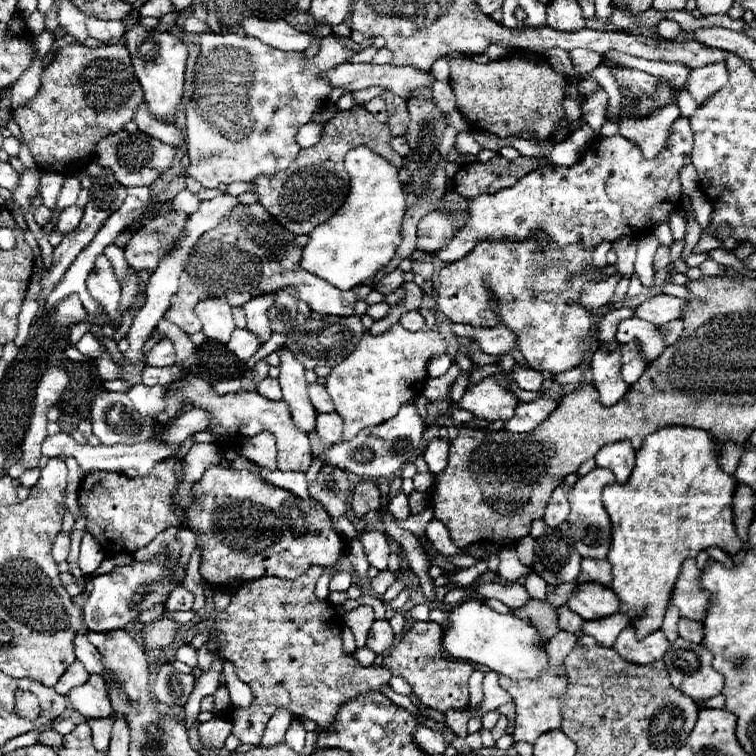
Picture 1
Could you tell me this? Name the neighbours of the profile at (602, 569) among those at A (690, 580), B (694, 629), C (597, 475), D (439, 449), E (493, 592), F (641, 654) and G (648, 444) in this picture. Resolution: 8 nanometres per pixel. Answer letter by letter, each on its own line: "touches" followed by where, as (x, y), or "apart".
A: apart
B: apart
C: touches (594, 558)
D: apart
E: apart
F: apart
G: touches (610, 570)

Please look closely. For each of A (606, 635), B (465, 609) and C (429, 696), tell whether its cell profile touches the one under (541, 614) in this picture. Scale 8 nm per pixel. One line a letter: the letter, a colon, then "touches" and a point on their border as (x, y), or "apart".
A: apart
B: touches (528, 624)
C: apart

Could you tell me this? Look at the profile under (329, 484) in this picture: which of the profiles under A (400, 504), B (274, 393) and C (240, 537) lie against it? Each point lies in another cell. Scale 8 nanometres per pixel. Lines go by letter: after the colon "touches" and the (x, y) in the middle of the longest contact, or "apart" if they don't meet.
A: apart
B: apart
C: touches (323, 507)

